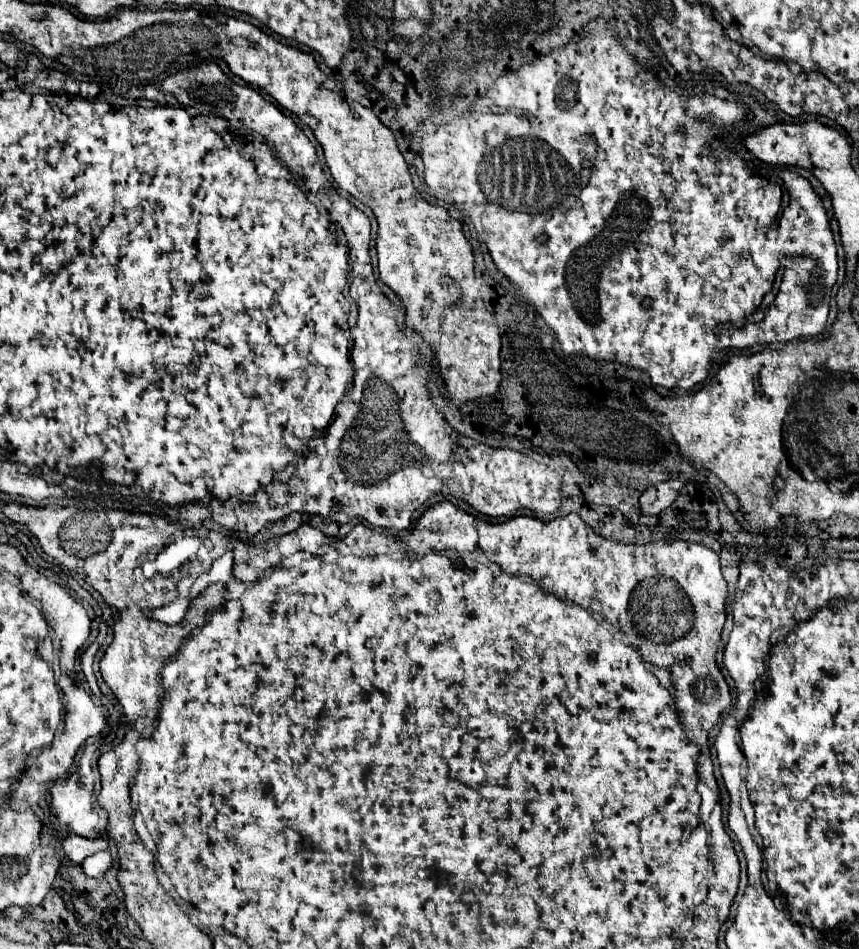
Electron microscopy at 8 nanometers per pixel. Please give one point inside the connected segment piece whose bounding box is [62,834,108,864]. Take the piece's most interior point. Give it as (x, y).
(76, 848)

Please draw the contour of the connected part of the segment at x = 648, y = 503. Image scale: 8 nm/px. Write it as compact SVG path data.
M668 480L668 482L660 482L650 486L642 496L640 496L640 508L642 514L646 516L656 516L660 512L664 512L680 493L683 482L681 480Z

